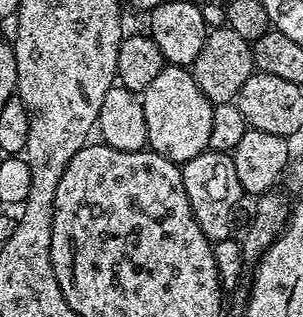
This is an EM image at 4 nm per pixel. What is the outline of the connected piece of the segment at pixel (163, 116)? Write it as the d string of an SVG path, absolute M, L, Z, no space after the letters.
M164 64L161 75L141 95L145 107L145 131L150 152L182 163L207 152L209 130L213 127L213 106L197 87L190 68Z

